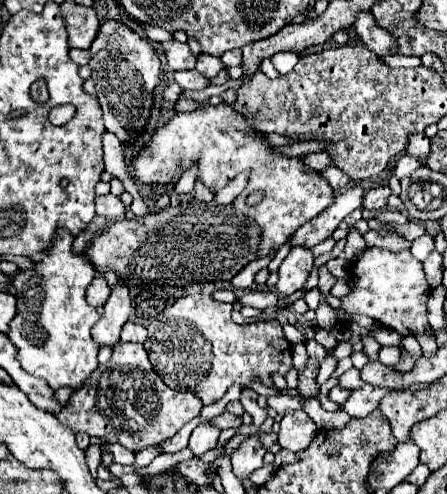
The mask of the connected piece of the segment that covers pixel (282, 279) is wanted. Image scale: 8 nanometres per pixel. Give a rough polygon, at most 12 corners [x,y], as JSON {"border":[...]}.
{"border":[[289,251],[279,267],[277,293],[303,289],[313,267],[313,253]]}

